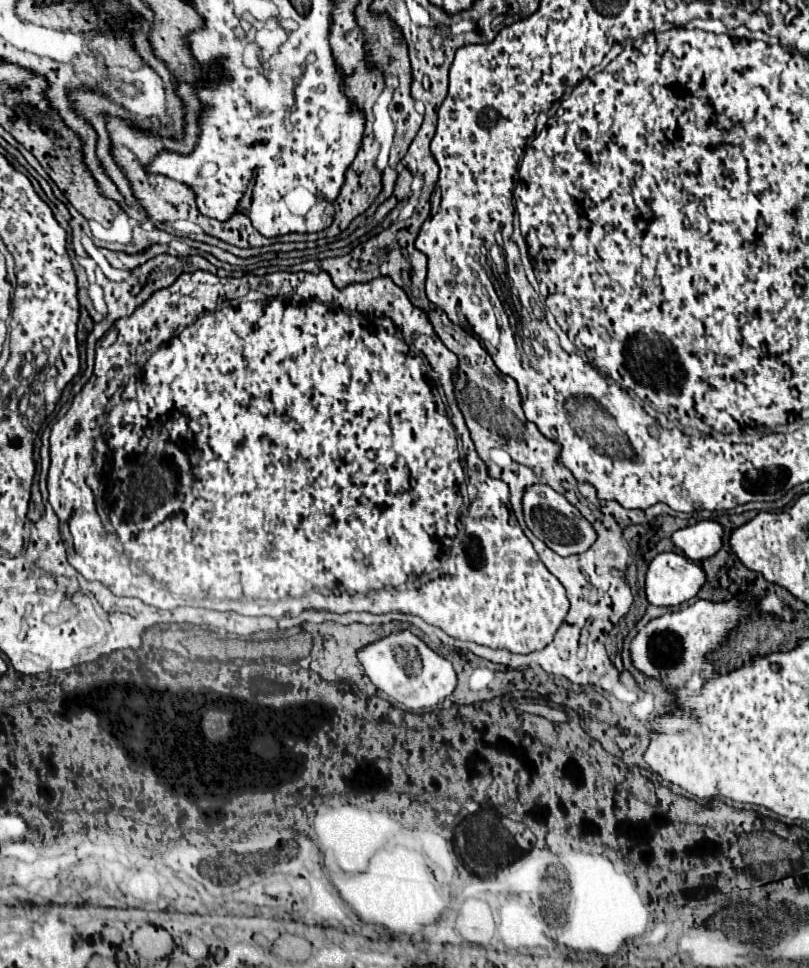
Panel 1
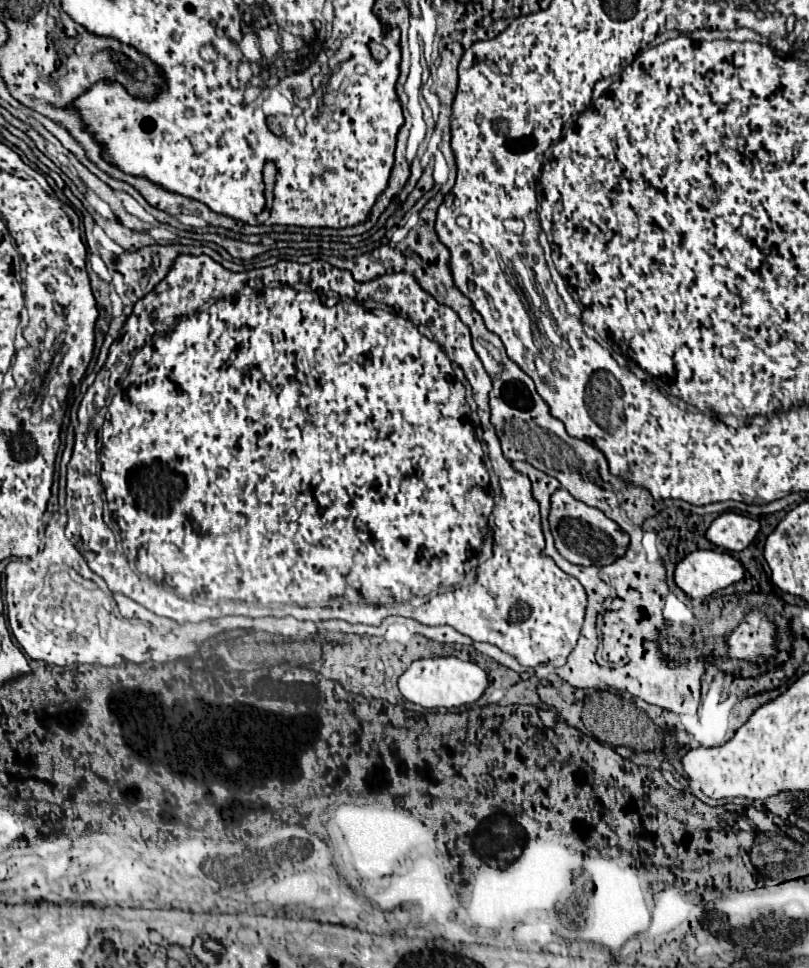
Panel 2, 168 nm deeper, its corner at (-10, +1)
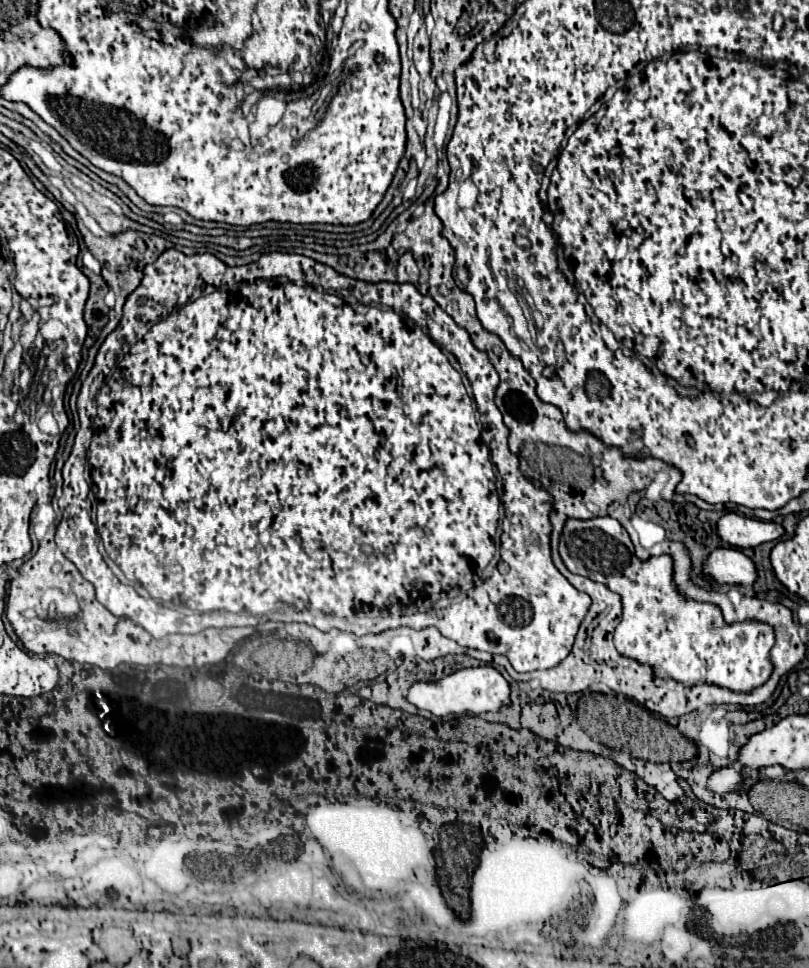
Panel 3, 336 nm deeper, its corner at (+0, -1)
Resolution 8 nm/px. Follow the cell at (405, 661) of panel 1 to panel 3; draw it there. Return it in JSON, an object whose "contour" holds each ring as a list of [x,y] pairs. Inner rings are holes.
{"contour":[[[476,666],[476,668],[462,668],[456,670],[440,680],[416,680],[410,684],[408,688],[408,696],[406,700],[410,704],[414,704],[416,708],[428,710],[434,716],[448,716],[448,714],[456,714],[456,716],[464,716],[464,714],[482,714],[482,712],[490,712],[490,710],[498,710],[502,704],[508,704],[508,682],[502,678],[502,674],[498,670],[494,670],[492,666]]]}

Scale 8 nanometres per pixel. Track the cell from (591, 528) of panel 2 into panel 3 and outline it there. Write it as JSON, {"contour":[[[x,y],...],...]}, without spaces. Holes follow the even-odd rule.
{"contour":[[[568,518],[562,528],[558,552],[572,574],[602,582],[622,596],[624,614],[614,632],[616,650],[654,666],[656,676],[674,678],[688,686],[702,680],[740,692],[760,686],[770,676],[772,664],[768,662],[768,650],[774,642],[772,628],[760,622],[726,626],[716,606],[684,600],[672,584],[672,558],[658,556],[640,562],[628,532],[614,518]]]}

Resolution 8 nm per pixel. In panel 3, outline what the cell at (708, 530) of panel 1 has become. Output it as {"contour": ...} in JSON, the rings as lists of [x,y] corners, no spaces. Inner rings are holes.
{"contour":[[[734,512],[724,514],[718,520],[718,536],[734,548],[754,548],[762,542],[778,540],[784,534],[784,528],[776,522],[764,522],[746,518]]]}

